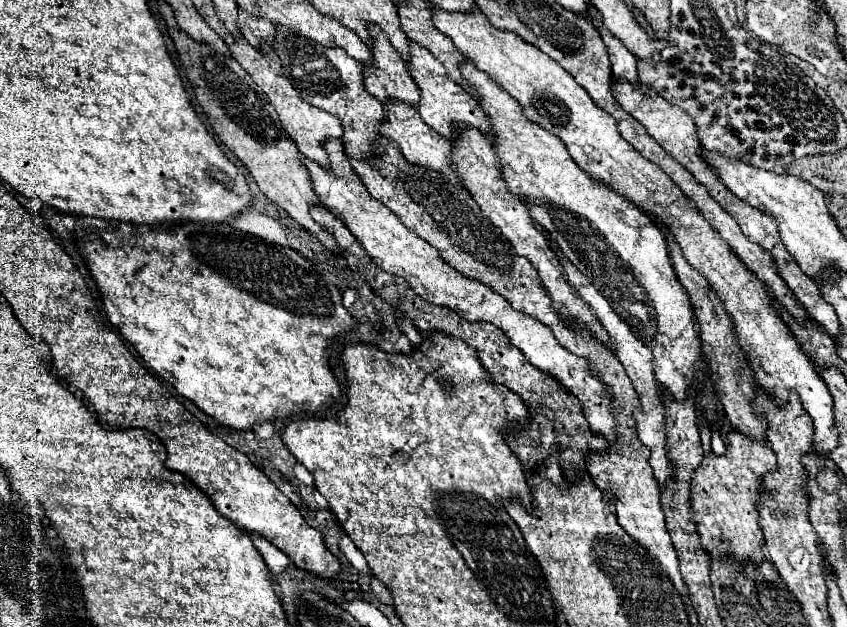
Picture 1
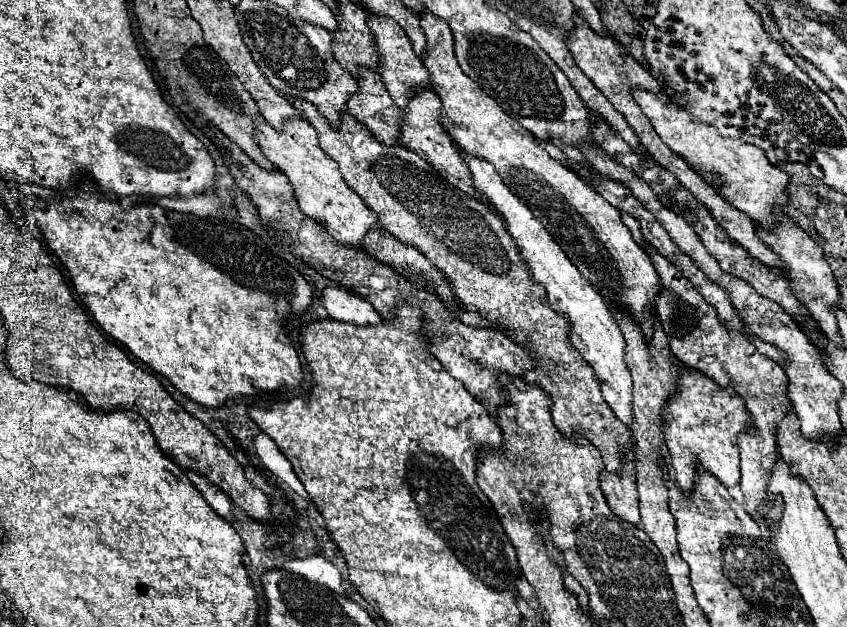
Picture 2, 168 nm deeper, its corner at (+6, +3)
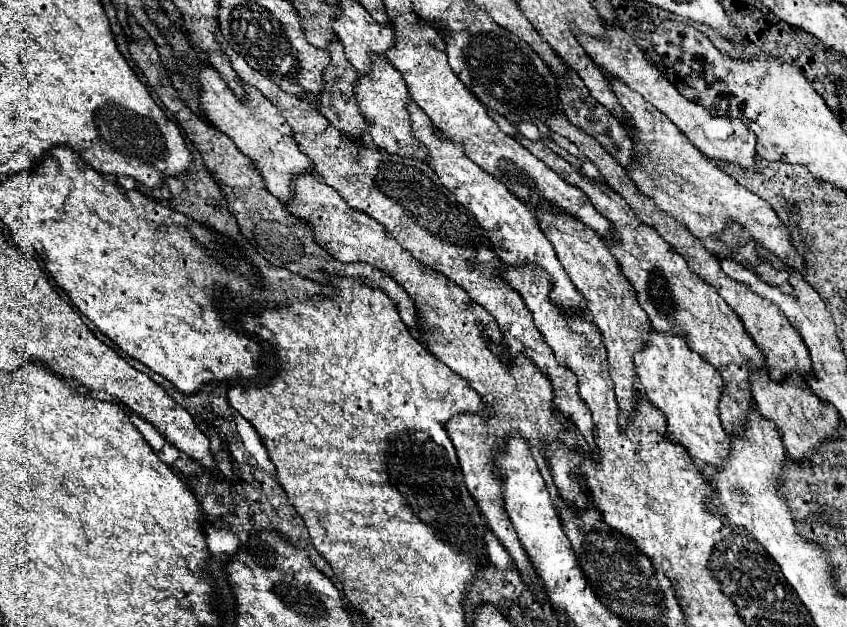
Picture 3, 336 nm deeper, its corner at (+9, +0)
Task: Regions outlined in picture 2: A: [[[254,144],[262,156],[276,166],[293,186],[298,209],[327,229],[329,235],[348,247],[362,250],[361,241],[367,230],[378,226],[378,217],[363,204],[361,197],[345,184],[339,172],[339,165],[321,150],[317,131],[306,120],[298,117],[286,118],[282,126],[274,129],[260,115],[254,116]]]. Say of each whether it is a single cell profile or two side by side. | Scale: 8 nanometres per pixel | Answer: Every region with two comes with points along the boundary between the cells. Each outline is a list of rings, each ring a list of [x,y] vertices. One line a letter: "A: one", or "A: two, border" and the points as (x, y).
A: one

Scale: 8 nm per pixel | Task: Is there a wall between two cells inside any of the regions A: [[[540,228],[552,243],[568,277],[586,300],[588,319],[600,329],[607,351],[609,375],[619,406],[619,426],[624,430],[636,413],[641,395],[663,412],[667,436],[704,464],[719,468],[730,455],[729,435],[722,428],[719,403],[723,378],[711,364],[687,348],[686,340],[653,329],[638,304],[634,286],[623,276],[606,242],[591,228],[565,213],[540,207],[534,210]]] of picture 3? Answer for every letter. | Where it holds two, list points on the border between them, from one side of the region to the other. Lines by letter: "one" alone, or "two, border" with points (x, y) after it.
A: two, border (652, 328), (645, 345), (633, 357), (637, 382), (642, 393)

